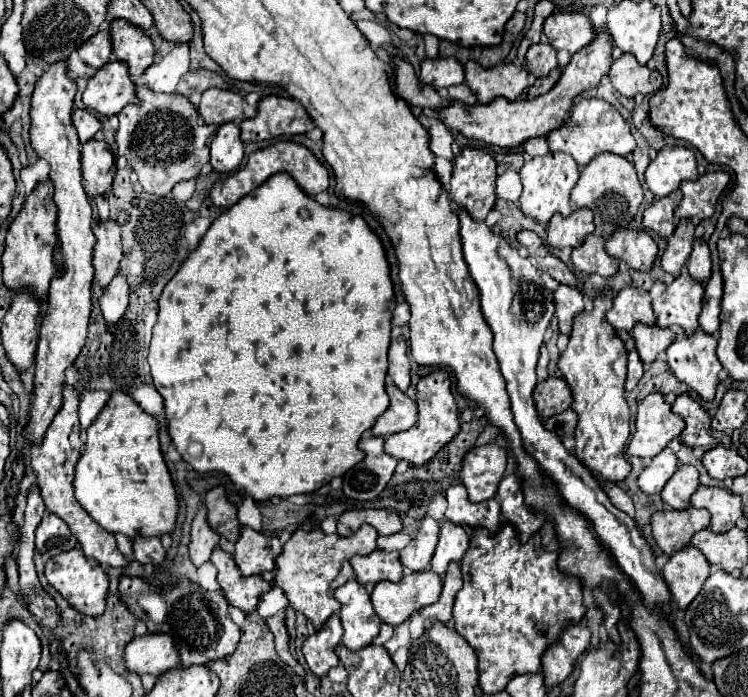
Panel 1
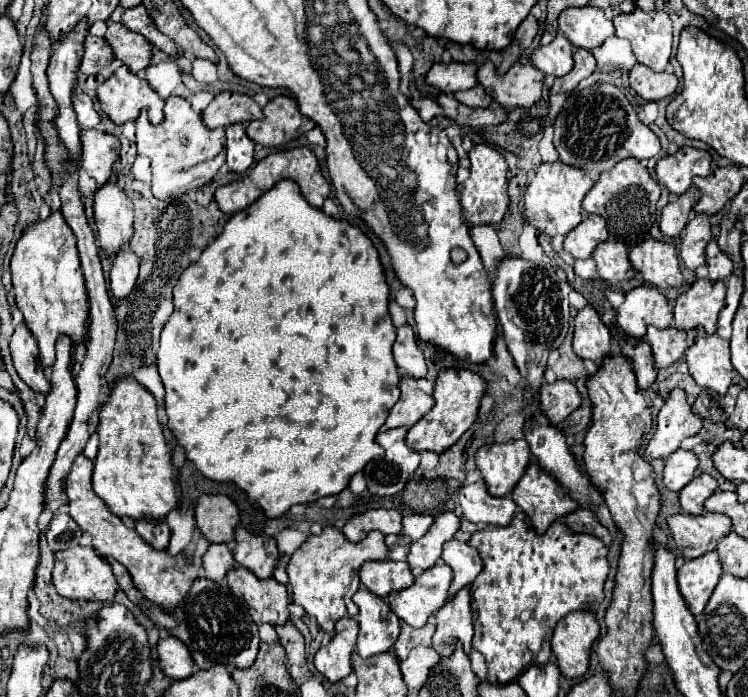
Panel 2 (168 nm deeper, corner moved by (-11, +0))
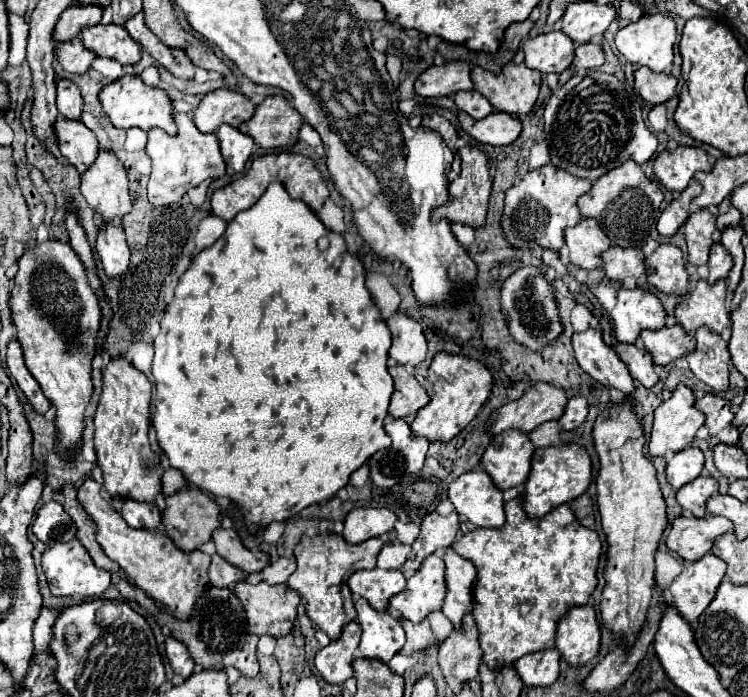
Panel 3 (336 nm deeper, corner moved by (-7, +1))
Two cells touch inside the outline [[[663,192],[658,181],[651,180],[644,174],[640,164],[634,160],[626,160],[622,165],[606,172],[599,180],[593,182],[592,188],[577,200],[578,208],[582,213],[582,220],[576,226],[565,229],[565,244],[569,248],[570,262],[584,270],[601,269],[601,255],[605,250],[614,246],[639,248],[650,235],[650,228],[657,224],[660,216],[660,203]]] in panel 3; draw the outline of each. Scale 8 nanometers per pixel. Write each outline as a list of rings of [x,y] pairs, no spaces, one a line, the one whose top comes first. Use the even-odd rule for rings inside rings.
[[[626,160],[593,182],[592,188],[578,198],[577,205],[582,217],[597,220],[610,239],[611,247],[640,249],[649,238],[650,228],[658,222],[662,200],[663,192],[658,181],[648,178],[641,165],[634,160]]]
[[[582,217],[576,226],[565,229],[564,236],[573,265],[586,271],[601,269],[601,255],[611,245],[597,220]]]

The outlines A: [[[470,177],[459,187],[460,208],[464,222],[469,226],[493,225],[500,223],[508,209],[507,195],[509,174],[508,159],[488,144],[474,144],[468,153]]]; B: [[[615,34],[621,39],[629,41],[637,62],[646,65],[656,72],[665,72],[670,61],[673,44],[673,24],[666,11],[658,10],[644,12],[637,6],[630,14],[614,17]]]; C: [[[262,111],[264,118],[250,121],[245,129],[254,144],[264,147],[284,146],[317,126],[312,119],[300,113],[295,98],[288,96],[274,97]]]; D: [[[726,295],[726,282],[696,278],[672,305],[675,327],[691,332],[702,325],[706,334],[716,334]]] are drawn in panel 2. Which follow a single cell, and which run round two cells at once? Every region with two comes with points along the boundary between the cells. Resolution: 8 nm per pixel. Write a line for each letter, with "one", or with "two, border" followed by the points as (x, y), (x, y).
A: one
B: one
C: one
D: one

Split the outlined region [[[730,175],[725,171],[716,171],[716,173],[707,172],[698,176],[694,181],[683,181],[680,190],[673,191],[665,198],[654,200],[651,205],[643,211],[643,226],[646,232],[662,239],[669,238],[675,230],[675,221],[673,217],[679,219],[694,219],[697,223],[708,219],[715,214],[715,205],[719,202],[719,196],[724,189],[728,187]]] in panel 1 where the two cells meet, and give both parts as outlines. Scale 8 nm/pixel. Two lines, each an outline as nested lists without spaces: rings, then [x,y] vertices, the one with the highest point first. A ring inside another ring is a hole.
[[[725,171],[707,172],[694,181],[681,182],[682,198],[675,208],[674,217],[694,219],[697,223],[712,217],[719,196],[729,182],[730,175]]]
[[[681,190],[673,191],[665,198],[654,200],[643,211],[643,226],[646,232],[662,239],[669,238],[675,230],[674,212],[681,202]]]

